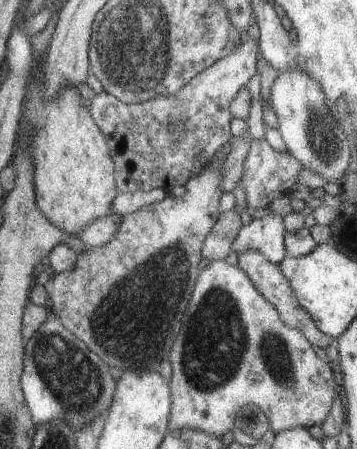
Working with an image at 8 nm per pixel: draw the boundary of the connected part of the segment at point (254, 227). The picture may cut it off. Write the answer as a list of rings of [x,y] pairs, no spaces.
[[[256,214],[248,225],[242,226],[232,241],[231,260],[244,251],[260,251],[270,263],[280,263],[286,257],[284,251],[284,226],[282,216]]]

